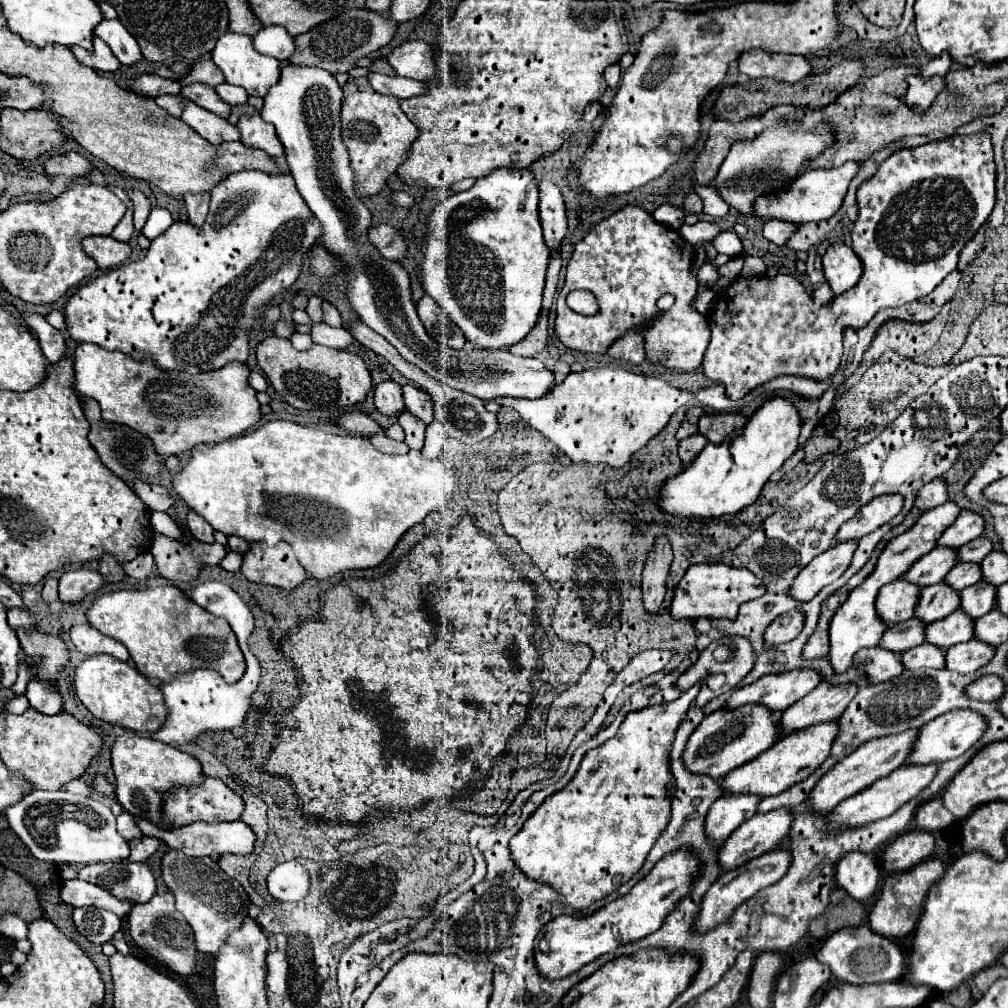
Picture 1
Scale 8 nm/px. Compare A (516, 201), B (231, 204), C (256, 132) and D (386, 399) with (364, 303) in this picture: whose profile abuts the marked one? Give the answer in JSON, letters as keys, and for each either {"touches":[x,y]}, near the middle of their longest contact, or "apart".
{"A":{"touches":[488,349]},"B":{"touches":[306,203]},"C":{"touches":[275,131]},"D":"apart"}

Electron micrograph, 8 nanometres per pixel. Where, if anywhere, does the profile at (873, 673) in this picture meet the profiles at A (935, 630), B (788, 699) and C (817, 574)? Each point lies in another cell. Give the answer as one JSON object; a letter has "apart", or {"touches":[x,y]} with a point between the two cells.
{"A":"apart","B":"apart","C":"apart"}

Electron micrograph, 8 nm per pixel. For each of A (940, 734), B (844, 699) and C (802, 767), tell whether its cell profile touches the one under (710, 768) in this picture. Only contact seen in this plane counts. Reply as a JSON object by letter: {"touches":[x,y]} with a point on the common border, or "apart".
{"A":"apart","B":{"touches":[780,725]},"C":{"touches":[754,759]}}

